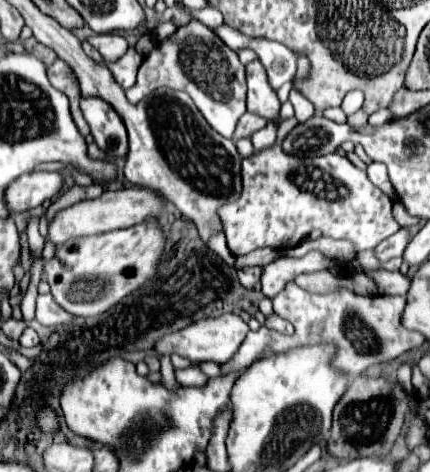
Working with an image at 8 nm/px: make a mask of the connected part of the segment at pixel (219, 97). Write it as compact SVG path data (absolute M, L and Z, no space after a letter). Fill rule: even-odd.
M191 18L185 26L177 28L171 38L161 40L145 56L137 74L137 84L127 90L127 100L137 104L163 86L171 90L185 90L215 132L225 138L233 136L237 120L245 112L245 66L239 62L237 52L199 20Z

